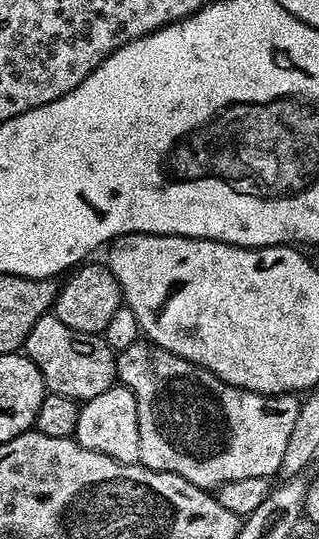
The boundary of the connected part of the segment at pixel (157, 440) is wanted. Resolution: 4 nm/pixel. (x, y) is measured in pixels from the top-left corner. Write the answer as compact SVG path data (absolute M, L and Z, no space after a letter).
M139 341L117 352L117 382L127 387L136 399L136 421L140 431L138 463L153 471L167 471L184 477L197 487L217 489L228 481L244 481L244 477L274 477L284 461L288 436L296 425L300 402L294 393L261 395L245 391L217 379L211 371L197 367L187 359L176 357L155 343Z

